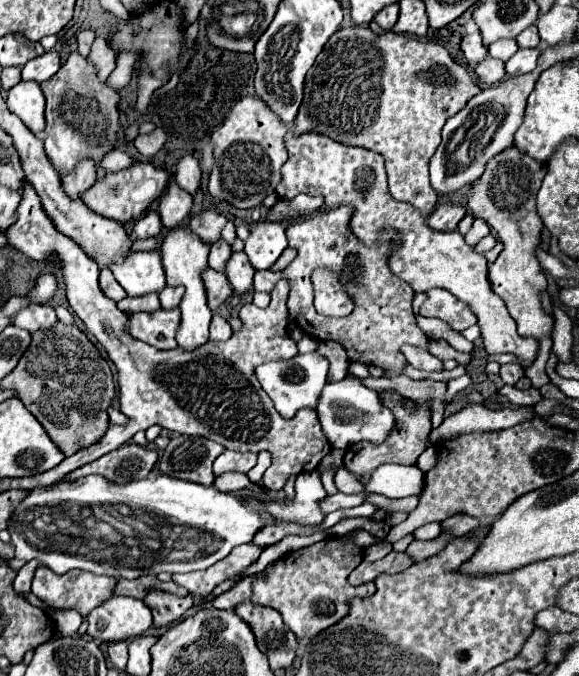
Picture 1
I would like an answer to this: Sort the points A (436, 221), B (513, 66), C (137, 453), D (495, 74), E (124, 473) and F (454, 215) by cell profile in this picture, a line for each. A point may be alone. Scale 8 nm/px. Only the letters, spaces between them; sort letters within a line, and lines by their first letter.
A F
B
C E
D

